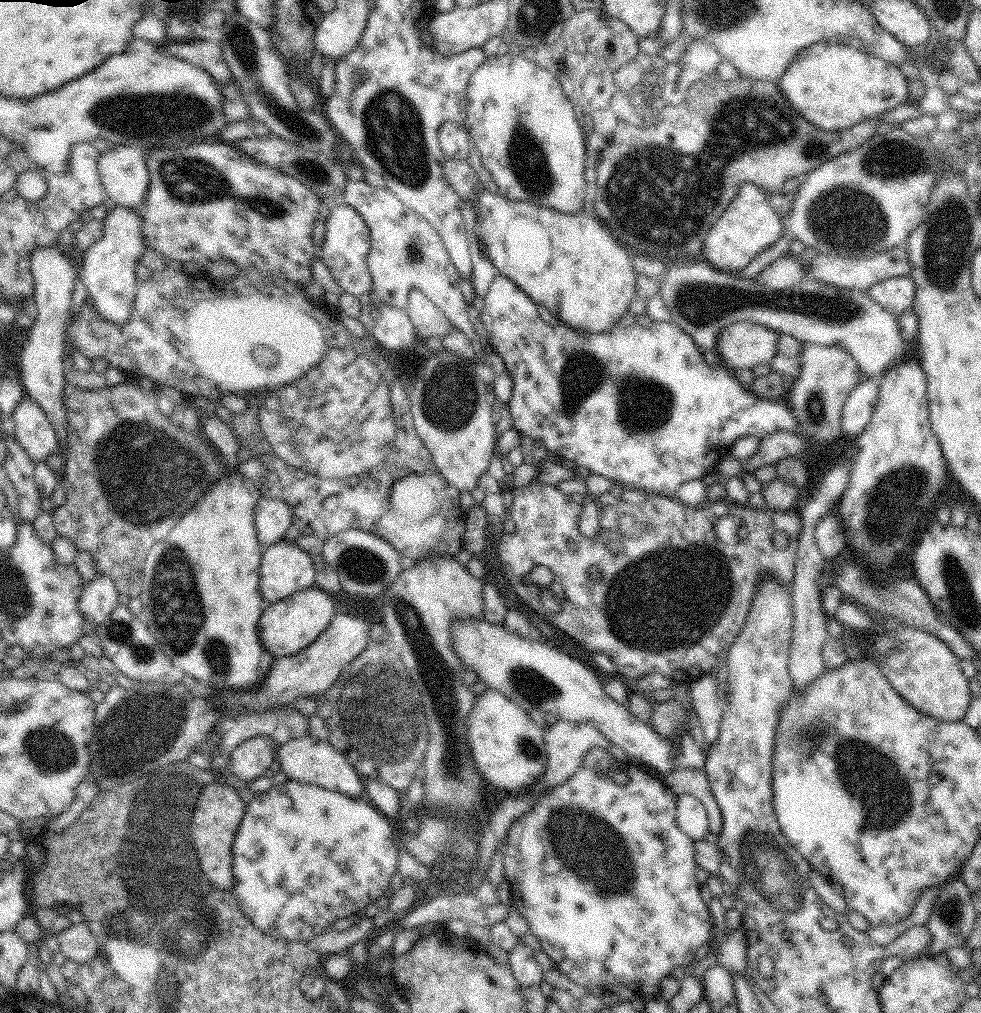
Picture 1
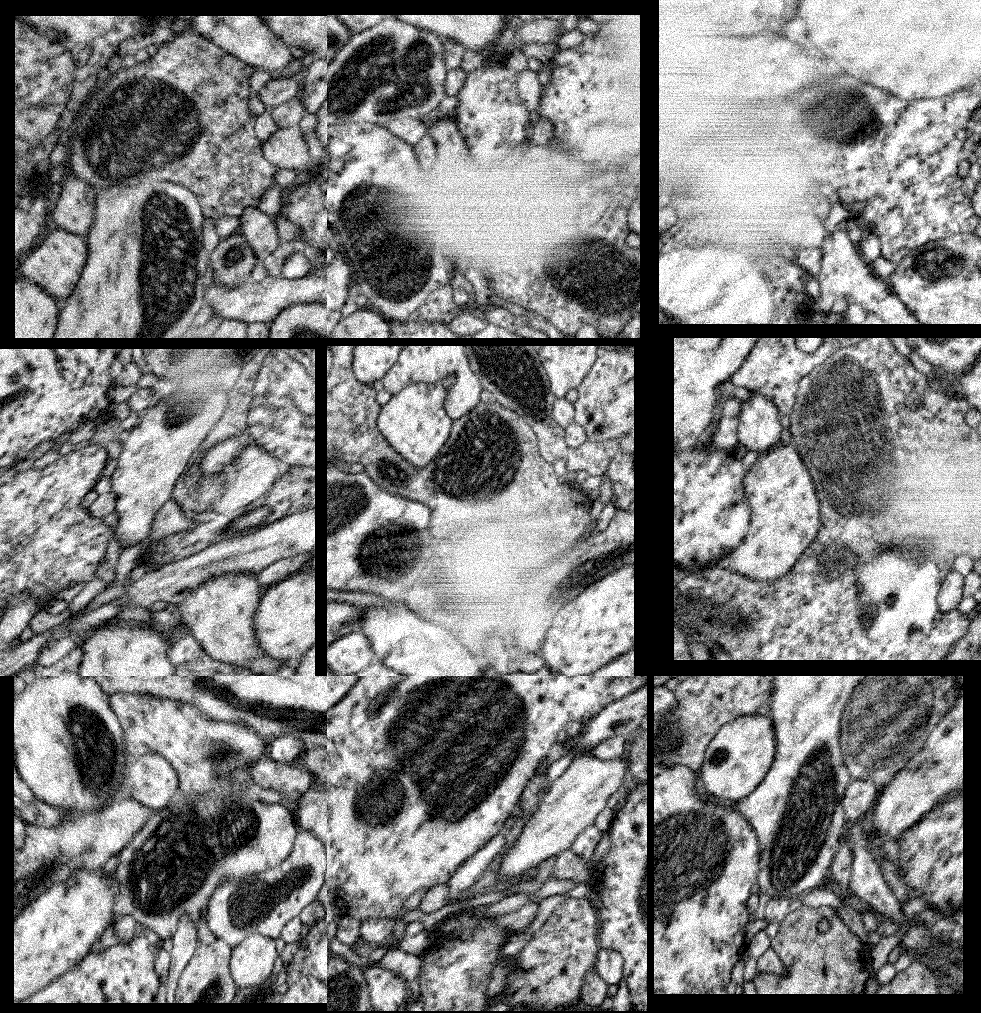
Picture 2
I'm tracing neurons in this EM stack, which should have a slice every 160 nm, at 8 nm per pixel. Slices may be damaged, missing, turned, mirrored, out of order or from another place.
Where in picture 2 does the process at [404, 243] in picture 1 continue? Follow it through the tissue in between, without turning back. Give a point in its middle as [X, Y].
[266, 905]

